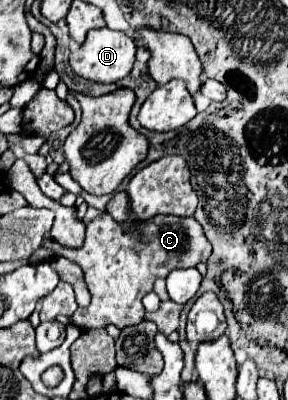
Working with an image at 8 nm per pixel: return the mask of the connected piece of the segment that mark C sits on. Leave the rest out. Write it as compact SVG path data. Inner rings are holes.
M104 212L88 224L86 242L80 250L60 250L60 246L52 246L50 238L44 240L42 246L52 248L60 256L68 256L84 270L84 280L92 300L86 308L78 308L72 316L72 322L78 328L90 330L106 328L110 324L116 328L136 326L144 316L142 298L152 290L156 278L166 278L174 268L190 268L210 258L210 242L194 218L152 218L152 222L144 222L142 234L148 244L128 238L128 234L120 230L120 224Z

